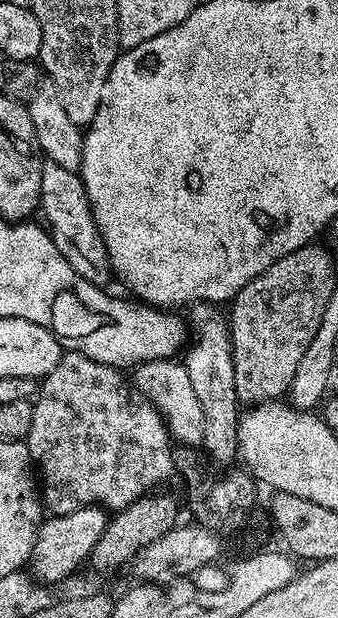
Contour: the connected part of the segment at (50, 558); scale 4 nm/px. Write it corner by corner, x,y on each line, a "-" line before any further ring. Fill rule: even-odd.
98,505
84,506
75,512
46,517
37,529
35,548
27,563
32,577
46,584
59,584
67,578
74,577
80,571
77,569
88,563
89,556
95,544
99,544
109,520
110,515

